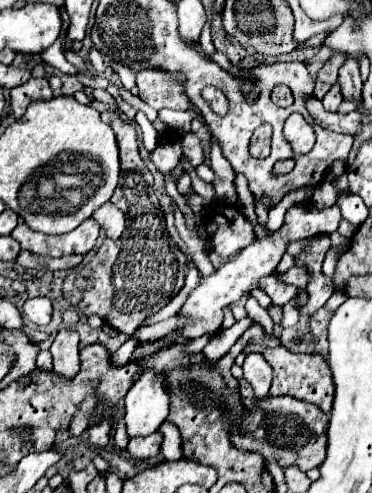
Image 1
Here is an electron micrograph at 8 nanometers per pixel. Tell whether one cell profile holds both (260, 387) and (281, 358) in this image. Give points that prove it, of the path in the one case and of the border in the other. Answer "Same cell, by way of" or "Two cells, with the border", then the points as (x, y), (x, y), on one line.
Two cells, with the border (247, 356), (249, 353), (252, 352), (262, 353), (267, 358), (269, 365), (271, 365), (271, 367), (273, 368), (273, 376), (269, 396)

